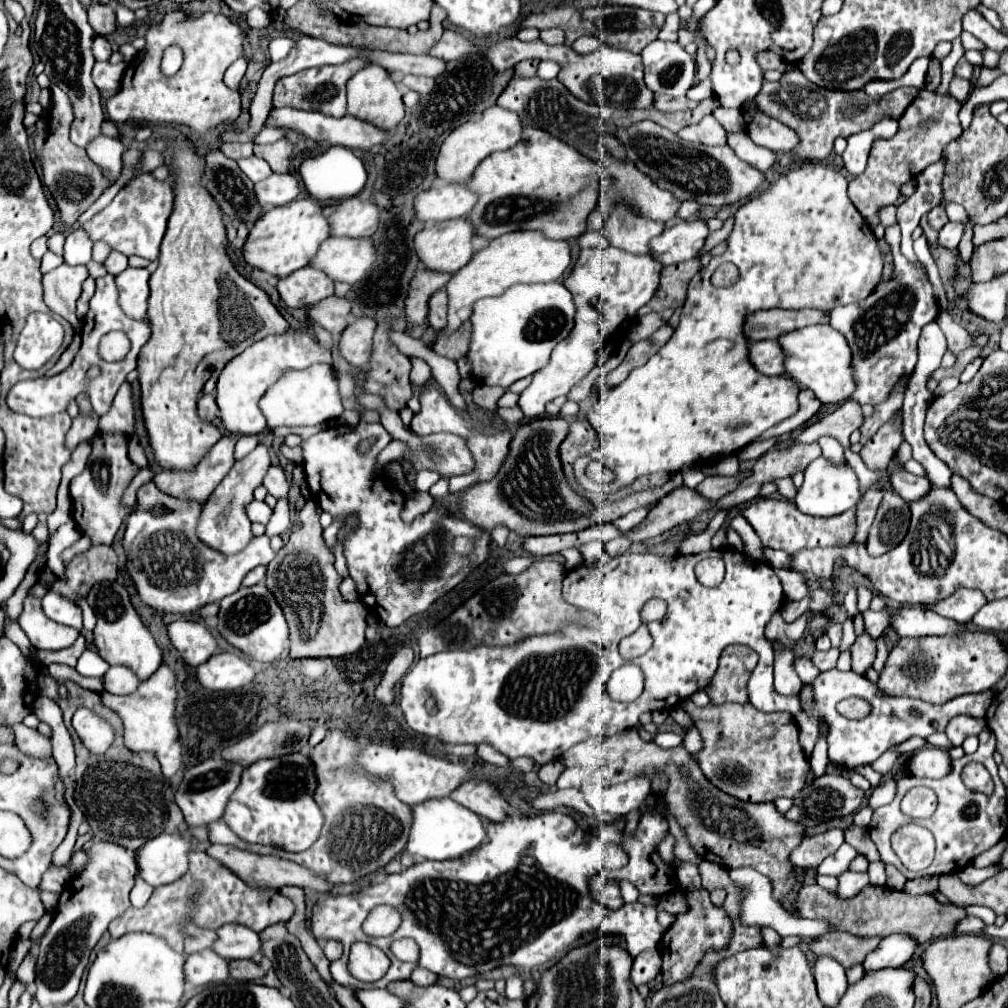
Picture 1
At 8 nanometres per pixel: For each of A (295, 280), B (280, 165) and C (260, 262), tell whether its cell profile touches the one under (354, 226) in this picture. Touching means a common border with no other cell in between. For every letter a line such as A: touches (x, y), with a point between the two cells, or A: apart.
A: apart
B: apart
C: touches (328, 225)

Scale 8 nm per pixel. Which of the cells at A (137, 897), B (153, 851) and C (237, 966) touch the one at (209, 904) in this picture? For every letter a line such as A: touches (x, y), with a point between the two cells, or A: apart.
A: touches (146, 901)
B: touches (179, 876)
C: apart

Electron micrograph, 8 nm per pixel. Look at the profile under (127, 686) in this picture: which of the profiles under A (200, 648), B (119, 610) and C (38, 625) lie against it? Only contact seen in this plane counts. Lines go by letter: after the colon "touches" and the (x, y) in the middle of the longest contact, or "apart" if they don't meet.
A: apart
B: touches (128, 668)
C: apart

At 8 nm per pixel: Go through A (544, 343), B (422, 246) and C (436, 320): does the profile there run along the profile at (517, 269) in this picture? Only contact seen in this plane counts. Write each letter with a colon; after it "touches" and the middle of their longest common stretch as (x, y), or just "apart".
A: touches (509, 288)
B: touches (466, 263)
C: touches (446, 311)

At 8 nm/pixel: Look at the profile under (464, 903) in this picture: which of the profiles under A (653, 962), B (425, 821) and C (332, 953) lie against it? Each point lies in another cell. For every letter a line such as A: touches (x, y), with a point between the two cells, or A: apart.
A: touches (645, 950)
B: touches (463, 854)
C: touches (340, 942)

